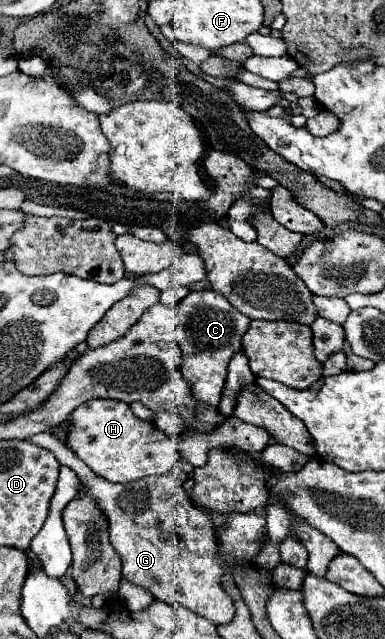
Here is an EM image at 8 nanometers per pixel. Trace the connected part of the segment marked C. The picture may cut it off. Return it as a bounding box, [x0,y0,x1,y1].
[177,289,251,407]

